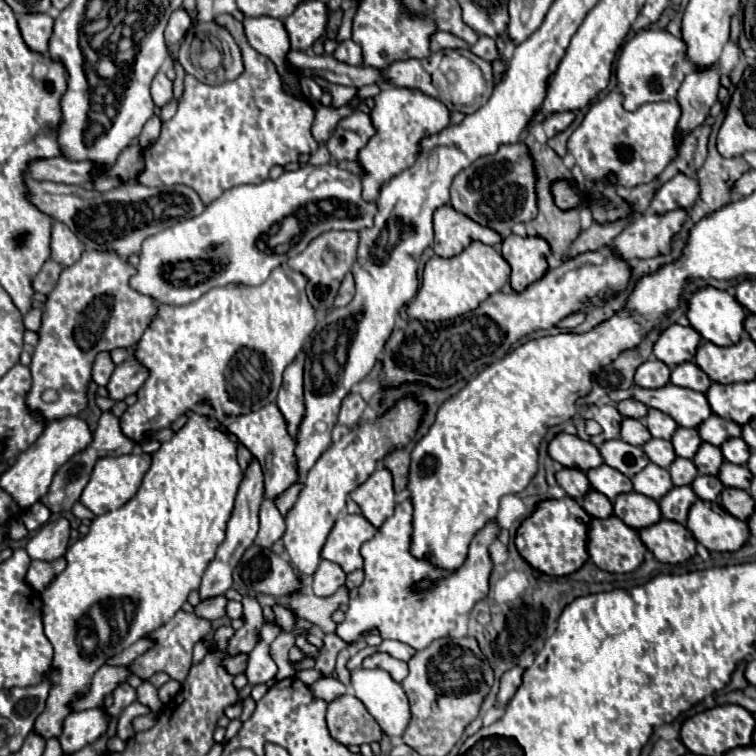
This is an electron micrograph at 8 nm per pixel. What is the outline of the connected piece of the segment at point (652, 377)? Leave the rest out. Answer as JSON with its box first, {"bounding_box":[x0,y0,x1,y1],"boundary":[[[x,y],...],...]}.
{"bounding_box":[634,360,670,388],"boundary":[[[646,360],[638,366],[634,376],[636,386],[642,388],[660,388],[670,382],[670,368],[660,360]]]}

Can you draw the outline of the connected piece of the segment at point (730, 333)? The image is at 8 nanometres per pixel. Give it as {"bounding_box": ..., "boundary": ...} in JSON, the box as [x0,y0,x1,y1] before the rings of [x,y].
{"bounding_box":[688,286,744,346],"boundary":[[[704,286],[688,300],[690,326],[708,342],[732,346],[744,332],[744,308],[724,290]]]}

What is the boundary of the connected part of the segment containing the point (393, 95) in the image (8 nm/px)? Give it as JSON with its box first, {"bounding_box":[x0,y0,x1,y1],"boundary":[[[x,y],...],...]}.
{"bounding_box":[358,86,450,202],"boundary":[[[386,86],[380,90],[378,96],[374,96],[374,108],[370,112],[372,124],[376,128],[376,134],[368,140],[368,144],[358,152],[358,166],[362,170],[362,198],[366,202],[374,202],[378,198],[378,192],[384,182],[388,182],[392,176],[400,174],[412,162],[416,162],[418,154],[418,142],[426,134],[436,134],[444,130],[444,126],[450,124],[448,108],[438,102],[436,98],[428,98],[426,94],[420,94],[418,90],[404,90],[398,86]]]}

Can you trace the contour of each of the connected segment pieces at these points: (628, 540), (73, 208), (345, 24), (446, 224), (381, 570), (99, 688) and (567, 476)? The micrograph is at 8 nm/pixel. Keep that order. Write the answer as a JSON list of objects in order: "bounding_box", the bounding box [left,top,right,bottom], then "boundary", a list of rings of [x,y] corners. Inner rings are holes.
[{"bounding_box":[586,516,646,574],"boundary":[[[616,516],[590,520],[586,548],[598,568],[618,574],[636,570],[644,562],[646,552],[638,532]]]},{"bounding_box":[24,178,204,260],"boundary":[[[24,178],[28,190],[28,200],[52,220],[66,224],[86,246],[86,250],[96,252],[116,252],[122,260],[130,254],[138,254],[144,238],[164,230],[174,222],[182,222],[202,214],[204,204],[198,194],[184,184],[148,188],[142,184],[126,182],[110,192],[86,190],[82,186],[68,186],[56,182],[36,182],[34,178]]]},{"bounding_box":[336,2,358,43],"boundary":[[[352,2],[352,8],[349,8],[348,10],[344,11],[342,23],[336,37],[336,40],[339,43],[351,38],[352,20],[356,13],[357,7],[358,7],[357,2]]]},{"bounding_box":[432,206,502,258],"boundary":[[[440,206],[434,212],[434,244],[432,250],[442,258],[452,258],[460,254],[470,242],[480,240],[484,244],[498,244],[502,238],[488,230],[486,226],[480,226],[472,222],[468,216],[460,214],[458,210],[452,210],[452,206]]]},{"bounding_box":[336,500,498,650],"boundary":[[[404,500],[396,506],[394,516],[386,518],[376,534],[362,544],[366,578],[358,588],[350,590],[350,604],[344,622],[336,624],[336,634],[346,644],[354,644],[362,640],[370,630],[378,630],[382,638],[410,644],[416,650],[424,650],[434,640],[444,638],[450,630],[456,628],[456,620],[468,614],[474,604],[488,594],[488,578],[492,572],[488,546],[498,532],[498,524],[488,522],[488,526],[472,538],[464,566],[460,566],[456,574],[444,574],[444,570],[436,570],[436,566],[430,562],[412,558],[408,550],[412,536],[412,502]],[[420,578],[432,578],[436,584],[432,590],[416,592],[412,584]]]},{"bounding_box":[72,664,132,710],"boundary":[[[110,664],[102,666],[94,674],[94,678],[92,678],[92,684],[90,684],[88,694],[84,698],[76,700],[72,704],[72,710],[88,710],[88,708],[100,706],[104,702],[104,698],[108,694],[112,694],[118,684],[122,684],[122,682],[128,680],[130,674],[132,672],[128,670],[128,666],[110,666]]]},{"bounding_box":[556,468,590,502],"boundary":[[[562,468],[562,470],[558,470],[556,472],[556,482],[576,502],[580,502],[580,498],[590,490],[590,482],[588,482],[586,474],[582,470],[578,470],[578,468]]]}]

